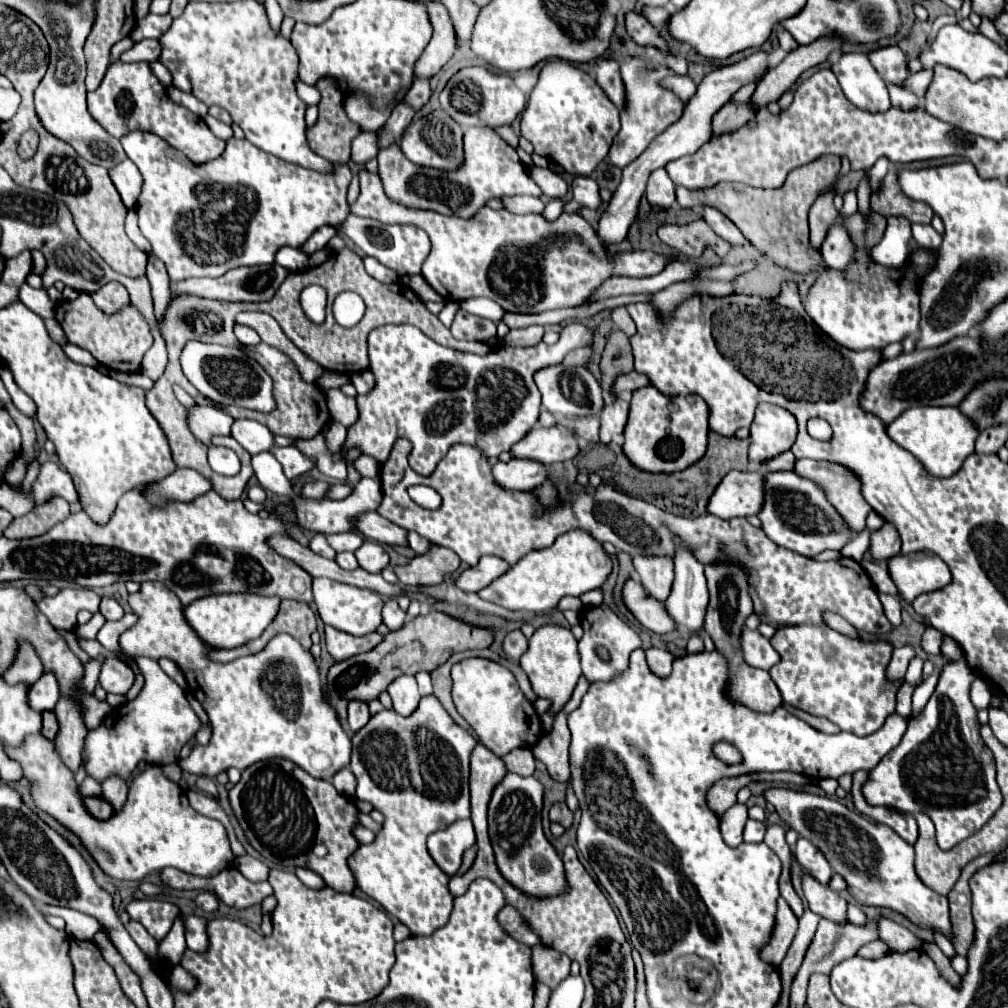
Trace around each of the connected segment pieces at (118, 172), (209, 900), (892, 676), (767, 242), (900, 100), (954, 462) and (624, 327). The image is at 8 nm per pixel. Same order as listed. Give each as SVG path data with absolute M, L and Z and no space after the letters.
M127 158L110 170L110 176L124 200L124 206L135 208L138 196L140 196L140 188L142 188L142 176L140 176L138 168L132 166L132 161Z
M200 892L198 898L196 898L196 906L202 908L204 912L216 912L218 910L218 898L212 896L210 892Z
M910 646L896 648L896 650L892 652L892 660L890 660L888 668L886 668L886 678L888 678L890 682L902 682L910 658L914 658L914 650L912 650Z
M820 156L796 170L792 170L786 182L780 188L754 188L740 182L718 182L710 188L700 190L686 190L684 186L676 188L676 202L682 208L698 208L698 206L714 206L722 214L726 214L744 234L744 238L766 258L770 258L776 266L812 274L826 270L828 264L824 262L818 248L810 244L810 228L808 228L808 212L820 196L822 190L830 188L832 182L838 178L841 159L836 156Z
M888 84L888 92L890 92L890 102L894 108L900 110L916 110L920 108L920 98L916 98L908 88L896 86L896 84Z
M930 406L930 408L908 408L898 420L888 424L886 428L888 436L908 450L930 476L936 478L950 478L956 474L956 470L962 466L966 456L974 452L974 442L978 436L978 430L958 414L956 408L940 408L940 406Z
M624 306L612 310L612 320L614 320L614 324L616 324L624 334L628 334L628 336L634 336L634 334L636 334L636 324L634 324L634 320L630 318L630 314L626 314L626 308L624 308Z

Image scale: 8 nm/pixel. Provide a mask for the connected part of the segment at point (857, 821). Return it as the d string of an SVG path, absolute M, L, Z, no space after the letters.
M772 788L764 794L764 798L776 808L788 828L796 830L798 836L806 838L824 854L832 872L846 880L848 892L860 906L890 908L922 930L930 930L932 934L940 932L948 940L954 938L948 898L936 894L920 882L914 872L914 846L902 840L892 828L848 810L838 800L808 792Z

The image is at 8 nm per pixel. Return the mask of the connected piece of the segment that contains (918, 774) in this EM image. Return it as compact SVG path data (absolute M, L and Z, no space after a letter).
M962 658L958 662L948 662L942 668L938 686L924 706L924 710L908 720L908 728L900 740L900 744L890 750L876 768L870 770L868 782L864 784L862 792L868 804L872 806L888 806L900 808L902 798L902 812L926 812L936 829L936 841L942 850L950 850L958 842L974 836L1002 806L1002 794L996 784L996 766L994 756L986 748L980 738L980 722L976 716L976 708L970 702L970 684L976 678L974 670Z

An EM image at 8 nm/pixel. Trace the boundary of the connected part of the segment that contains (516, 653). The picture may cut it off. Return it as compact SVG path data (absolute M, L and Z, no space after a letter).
M512 630L510 634L506 634L502 648L512 660L518 660L528 650L528 640L524 638L524 634L520 630Z

